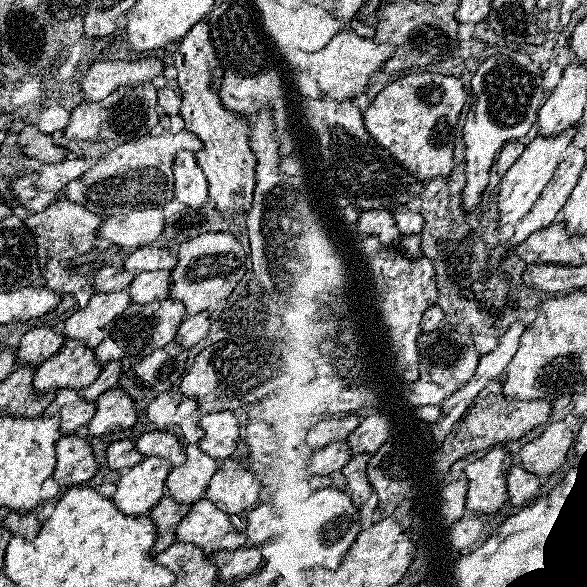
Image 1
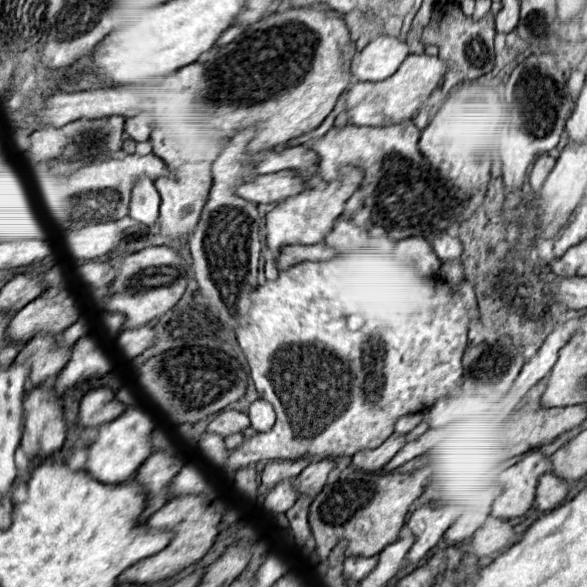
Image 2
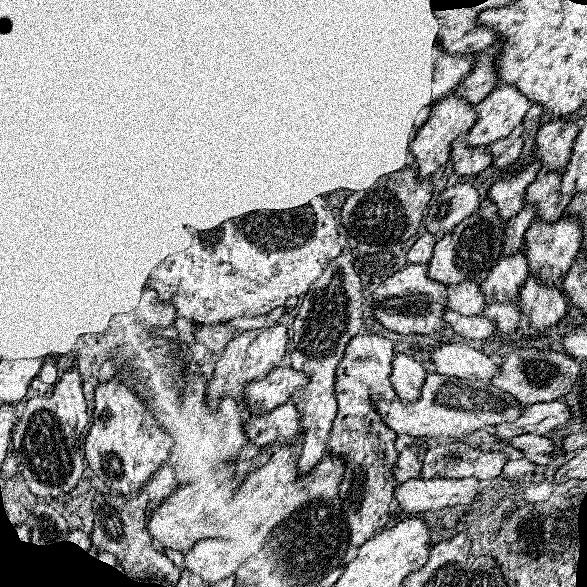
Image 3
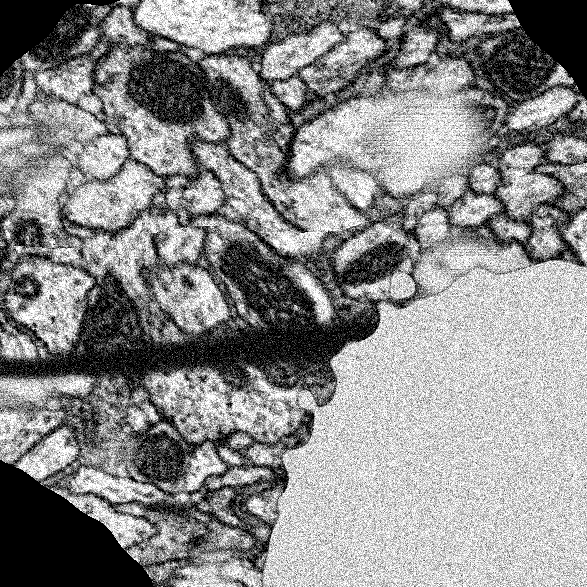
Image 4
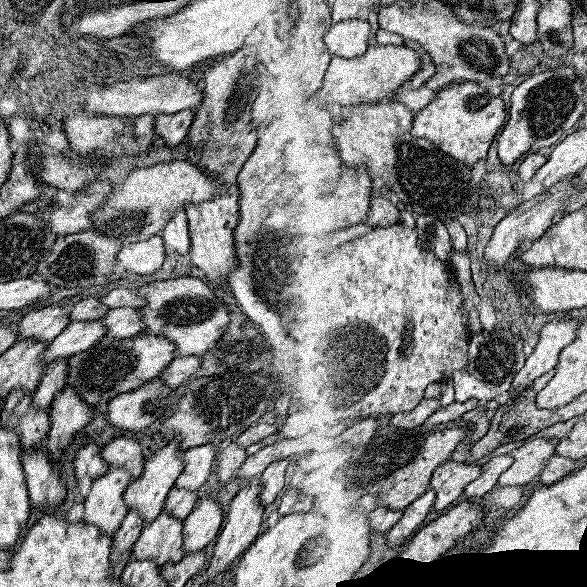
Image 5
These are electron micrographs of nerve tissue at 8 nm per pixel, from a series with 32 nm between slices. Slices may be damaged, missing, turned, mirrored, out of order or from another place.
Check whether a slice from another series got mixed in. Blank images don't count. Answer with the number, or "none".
none

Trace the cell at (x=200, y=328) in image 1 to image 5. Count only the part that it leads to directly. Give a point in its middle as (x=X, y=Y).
(x=186, y=366)

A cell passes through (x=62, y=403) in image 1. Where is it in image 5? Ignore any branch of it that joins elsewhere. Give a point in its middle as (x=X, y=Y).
(x=20, y=412)

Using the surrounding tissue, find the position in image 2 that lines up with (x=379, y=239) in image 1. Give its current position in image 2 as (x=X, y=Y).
(x=417, y=267)

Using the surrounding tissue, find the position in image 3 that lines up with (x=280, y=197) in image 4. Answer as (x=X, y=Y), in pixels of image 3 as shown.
(x=342, y=383)

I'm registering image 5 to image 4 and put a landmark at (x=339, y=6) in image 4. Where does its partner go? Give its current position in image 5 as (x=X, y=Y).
(x=53, y=83)

